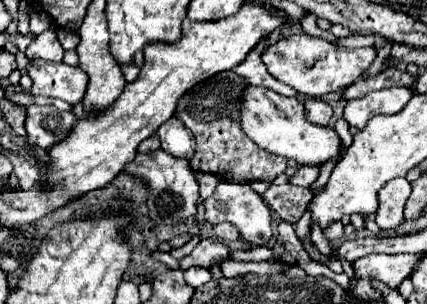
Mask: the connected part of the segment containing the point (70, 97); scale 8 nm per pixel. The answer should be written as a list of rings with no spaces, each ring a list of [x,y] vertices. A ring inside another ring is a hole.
[[[35,60],[29,62],[27,74],[33,80],[31,92],[37,96],[53,96],[61,98],[69,104],[77,104],[83,100],[85,90],[87,90],[87,76],[81,68],[67,66],[63,62],[45,62],[45,60]]]

